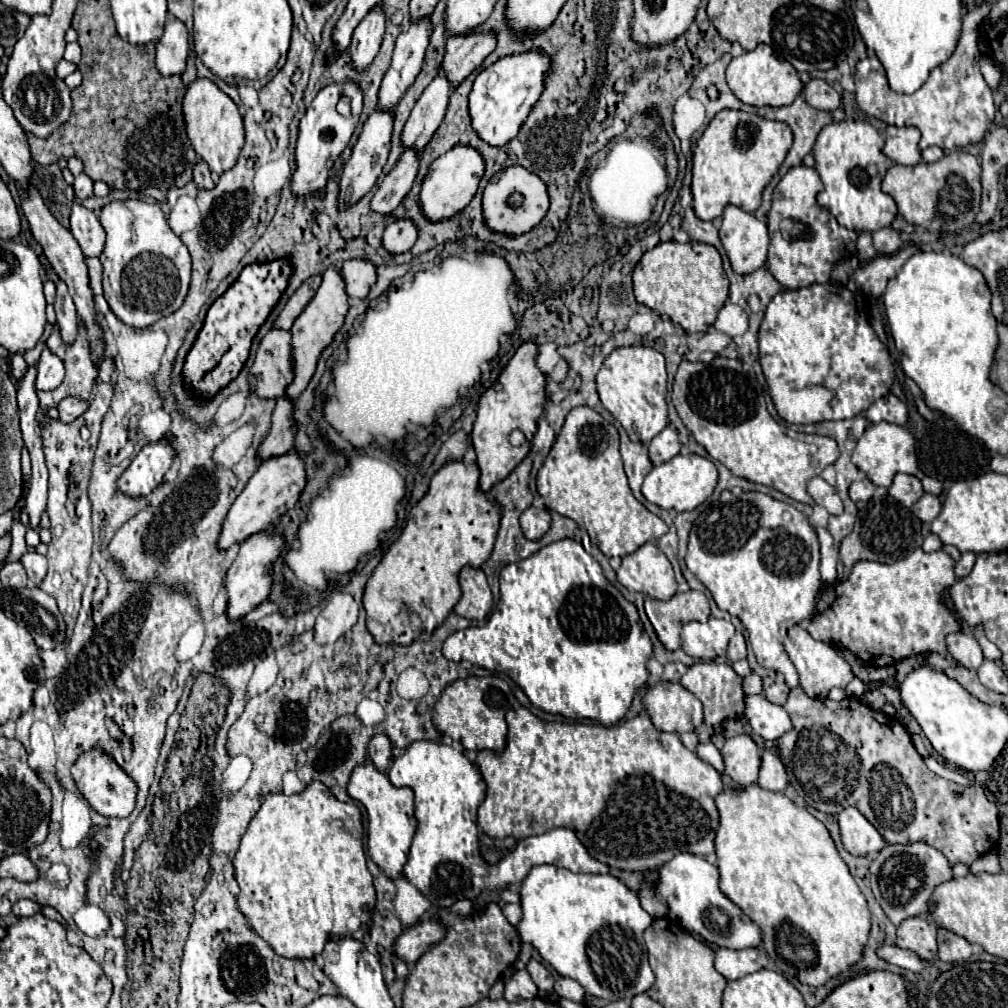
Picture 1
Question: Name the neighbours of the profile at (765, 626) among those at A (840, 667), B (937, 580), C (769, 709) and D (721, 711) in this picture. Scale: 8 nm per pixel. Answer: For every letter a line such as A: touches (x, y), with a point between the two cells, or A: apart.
A: touches (788, 654)
B: touches (813, 613)
C: apart
D: apart

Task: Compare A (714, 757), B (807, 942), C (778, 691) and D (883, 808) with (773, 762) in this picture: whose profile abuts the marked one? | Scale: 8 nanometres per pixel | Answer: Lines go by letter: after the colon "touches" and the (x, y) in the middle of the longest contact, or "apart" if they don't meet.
A: apart
B: touches (769, 790)
C: apart
D: touches (785, 768)

